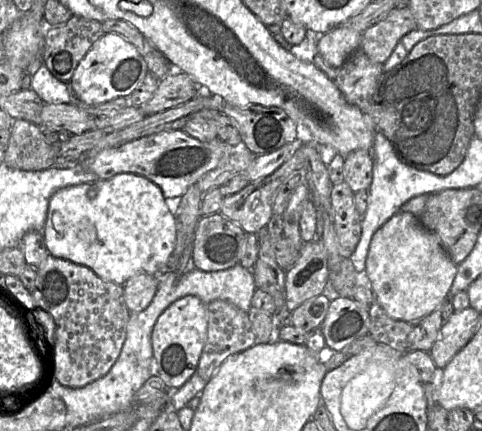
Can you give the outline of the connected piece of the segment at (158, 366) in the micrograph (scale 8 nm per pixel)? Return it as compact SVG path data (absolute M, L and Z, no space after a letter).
M193 295L176 300L157 319L151 334L154 373L172 392L178 390L197 372L207 339L207 329L207 305Z

